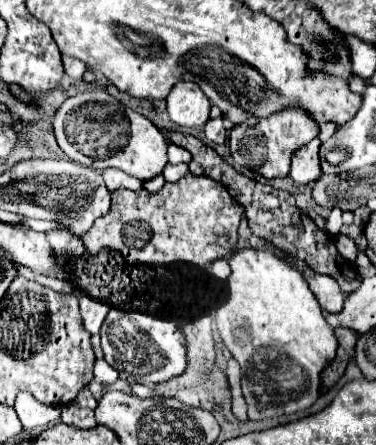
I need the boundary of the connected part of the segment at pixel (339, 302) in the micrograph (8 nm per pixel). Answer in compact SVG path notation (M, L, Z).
M307 268L305 270L305 280L307 280L311 292L315 294L317 302L321 304L323 310L327 310L329 314L337 314L343 308L343 292L341 292L335 278L317 274L317 272Z

